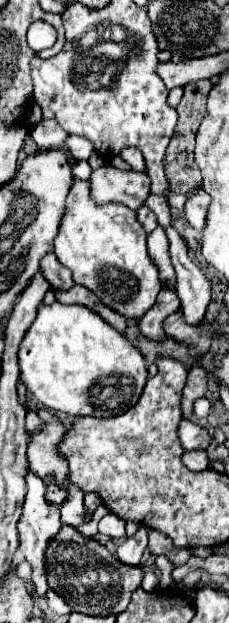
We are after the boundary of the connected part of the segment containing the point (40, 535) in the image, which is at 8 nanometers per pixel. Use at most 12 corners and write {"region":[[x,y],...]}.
{"region":[[26,475],[28,495],[18,523],[20,549],[32,565],[38,595],[46,595],[46,545],[62,527],[44,499],[46,485]]}

